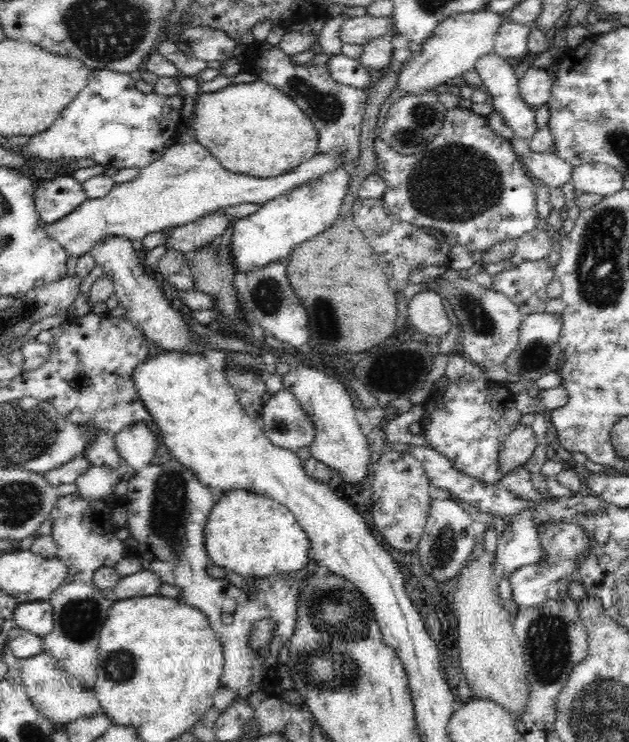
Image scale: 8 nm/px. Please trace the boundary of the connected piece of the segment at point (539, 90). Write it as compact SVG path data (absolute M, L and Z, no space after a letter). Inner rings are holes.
M530 67L518 80L520 97L528 106L538 110L539 106L548 102L552 90L552 76L547 69Z

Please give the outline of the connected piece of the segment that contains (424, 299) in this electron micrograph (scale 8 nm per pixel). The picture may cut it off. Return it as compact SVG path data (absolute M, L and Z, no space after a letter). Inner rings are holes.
M432 290L415 294L408 303L407 312L412 328L430 336L438 336L439 340L455 323L442 295Z

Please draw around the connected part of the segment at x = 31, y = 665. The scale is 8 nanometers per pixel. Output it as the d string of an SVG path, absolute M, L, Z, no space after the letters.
M40 652L32 658L20 659L19 670L30 700L51 722L66 726L73 720L103 712L96 691L82 686L80 682L67 675L50 654Z

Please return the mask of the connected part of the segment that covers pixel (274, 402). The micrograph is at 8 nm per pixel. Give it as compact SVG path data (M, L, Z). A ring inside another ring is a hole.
M289 390L274 393L262 407L261 416L264 434L274 446L298 452L300 448L311 447L316 438L312 419Z

